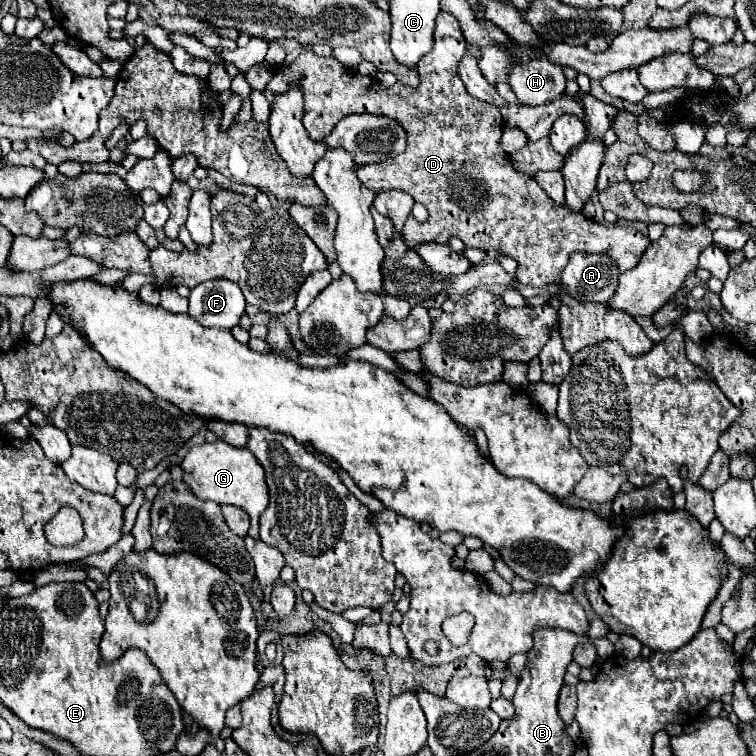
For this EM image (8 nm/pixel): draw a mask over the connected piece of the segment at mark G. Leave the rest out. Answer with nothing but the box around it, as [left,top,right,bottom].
[180,440,268,526]

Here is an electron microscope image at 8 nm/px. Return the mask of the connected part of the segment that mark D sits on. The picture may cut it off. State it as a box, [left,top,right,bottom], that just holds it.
[266,12,650,286]

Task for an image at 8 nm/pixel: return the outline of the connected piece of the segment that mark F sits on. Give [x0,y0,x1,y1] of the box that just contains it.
[188,280,246,328]

